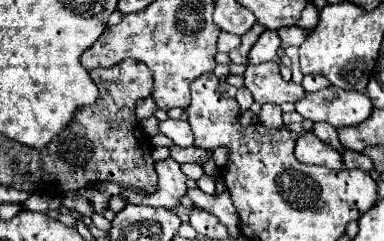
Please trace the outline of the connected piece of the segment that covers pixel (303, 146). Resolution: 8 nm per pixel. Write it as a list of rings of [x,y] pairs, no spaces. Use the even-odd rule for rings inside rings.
[[[305,133],[297,139],[295,147],[295,157],[301,163],[311,163],[311,165],[325,165],[331,169],[343,169],[343,159],[341,153],[335,151],[331,145],[315,137],[315,133]]]

